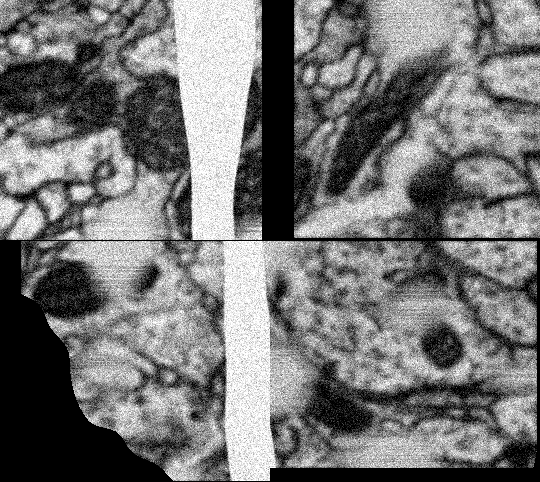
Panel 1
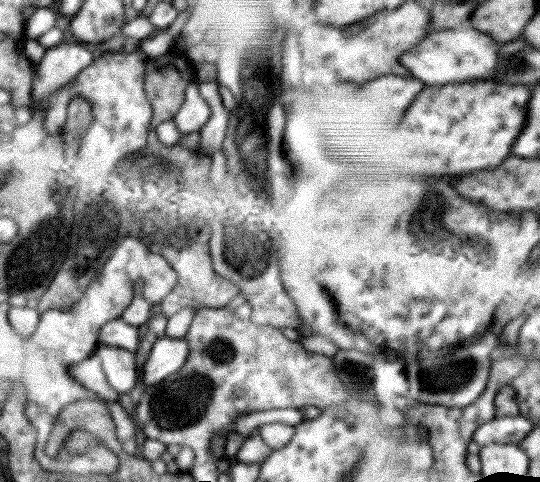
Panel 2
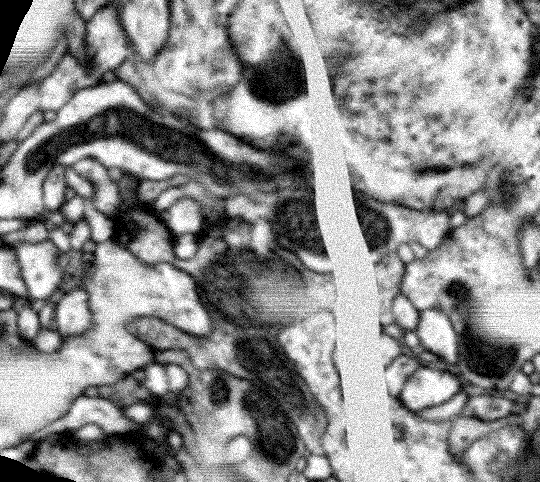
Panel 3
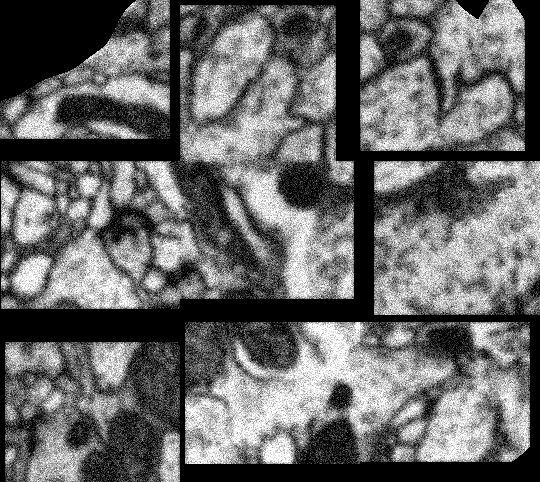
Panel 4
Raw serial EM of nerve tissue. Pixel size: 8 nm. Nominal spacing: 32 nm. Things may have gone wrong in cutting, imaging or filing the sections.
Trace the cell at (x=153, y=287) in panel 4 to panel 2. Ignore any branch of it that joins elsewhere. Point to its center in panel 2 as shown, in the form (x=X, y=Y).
(x=167, y=132)

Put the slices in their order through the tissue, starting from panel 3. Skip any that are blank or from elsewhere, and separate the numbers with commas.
3, 4, 2, 1

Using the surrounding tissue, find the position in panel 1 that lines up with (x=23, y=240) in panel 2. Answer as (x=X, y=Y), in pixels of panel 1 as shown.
(x=31, y=66)

